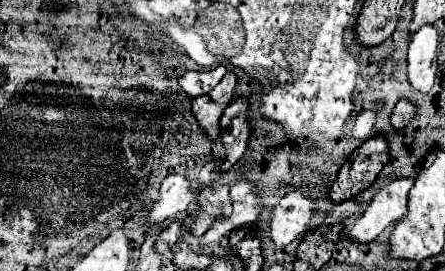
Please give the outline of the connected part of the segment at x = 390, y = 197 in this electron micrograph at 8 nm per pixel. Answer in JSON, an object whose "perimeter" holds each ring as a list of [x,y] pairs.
{"perimeter":[[[396,178],[386,184],[370,202],[368,210],[348,232],[348,238],[356,242],[372,242],[390,224],[404,218],[408,210],[408,192],[414,186],[414,178]]]}

